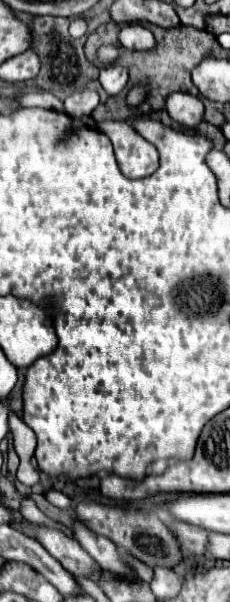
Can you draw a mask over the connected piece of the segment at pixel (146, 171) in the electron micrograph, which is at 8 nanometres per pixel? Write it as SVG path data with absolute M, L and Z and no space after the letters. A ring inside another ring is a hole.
M102 122L98 128L112 140L118 166L128 178L146 178L160 166L158 150L128 122Z

